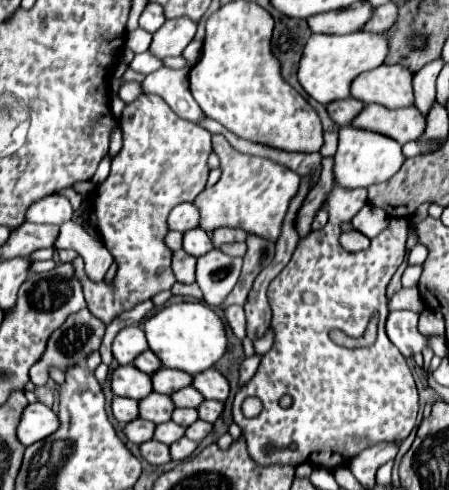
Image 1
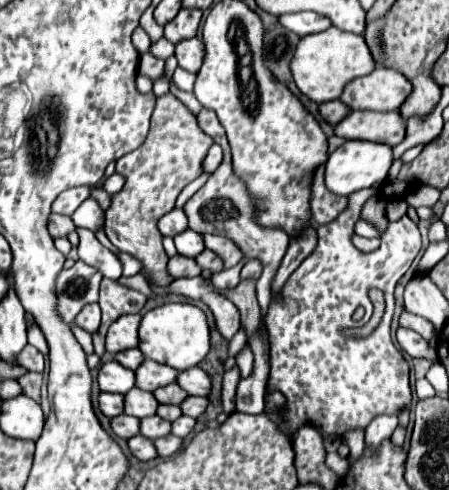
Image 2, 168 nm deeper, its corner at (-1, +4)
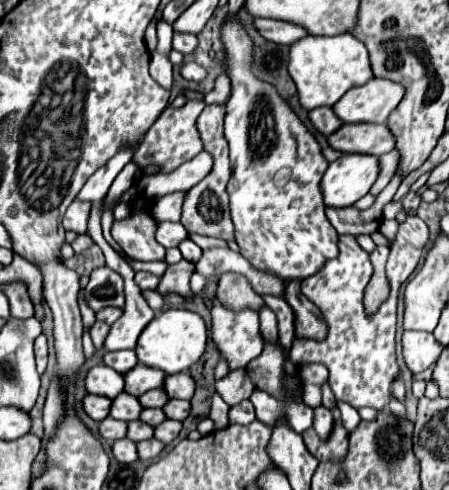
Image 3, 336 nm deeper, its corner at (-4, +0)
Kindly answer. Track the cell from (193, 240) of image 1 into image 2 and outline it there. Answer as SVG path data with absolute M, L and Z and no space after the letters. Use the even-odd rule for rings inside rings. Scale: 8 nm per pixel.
M184 230L182 234L178 234L178 236L174 236L174 242L176 242L176 248L178 248L178 254L182 254L182 256L190 256L190 258L194 258L194 256L198 256L206 246L204 246L204 238L202 238L202 234L198 234L198 232L194 232L194 230Z

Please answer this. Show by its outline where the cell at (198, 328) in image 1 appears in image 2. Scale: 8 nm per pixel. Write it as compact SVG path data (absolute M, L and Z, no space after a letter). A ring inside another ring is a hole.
M162 304L142 316L140 322L140 344L138 348L146 354L146 358L168 364L176 370L188 370L198 366L206 354L210 352L210 328L206 314L192 304Z

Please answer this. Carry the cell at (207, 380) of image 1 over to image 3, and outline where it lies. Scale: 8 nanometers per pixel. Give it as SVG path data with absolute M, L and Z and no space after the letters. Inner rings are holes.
M187 372L171 374L171 376L165 376L163 390L169 394L169 398L189 400L193 396L193 392L195 392L195 382Z

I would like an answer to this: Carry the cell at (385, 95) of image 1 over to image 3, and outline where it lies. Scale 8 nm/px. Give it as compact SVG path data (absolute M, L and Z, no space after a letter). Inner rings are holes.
M371 78L367 84L349 90L335 106L333 112L343 124L357 122L387 122L389 114L397 108L405 94L405 88L391 80Z

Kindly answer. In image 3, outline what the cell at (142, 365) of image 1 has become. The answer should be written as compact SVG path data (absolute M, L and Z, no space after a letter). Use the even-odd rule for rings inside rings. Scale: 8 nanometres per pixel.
M119 350L119 352L105 352L103 364L113 368L119 374L127 374L137 364L135 350Z

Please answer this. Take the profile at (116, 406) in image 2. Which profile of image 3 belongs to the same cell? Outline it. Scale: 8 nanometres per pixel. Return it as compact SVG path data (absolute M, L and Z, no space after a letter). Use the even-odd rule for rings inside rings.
M85 394L83 398L83 410L87 412L87 416L91 416L97 422L109 416L109 406L111 406L109 398L101 398L95 394Z

